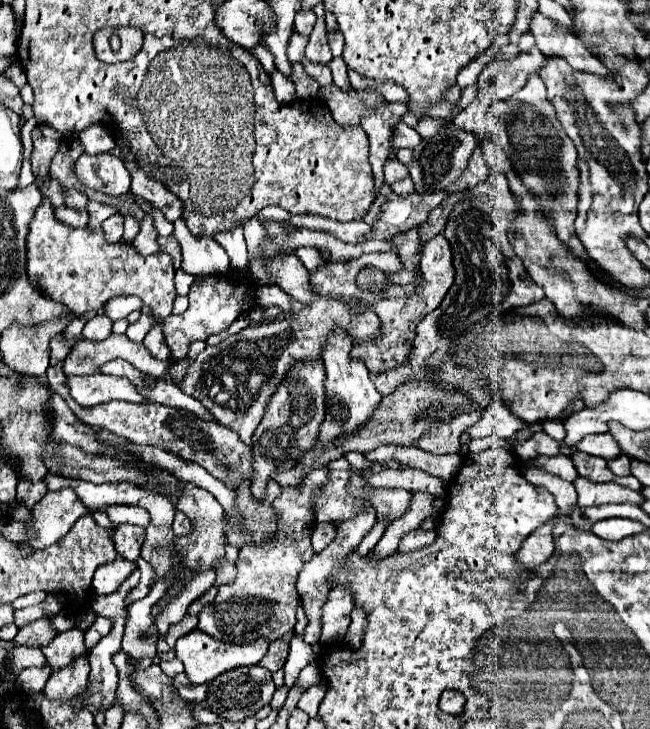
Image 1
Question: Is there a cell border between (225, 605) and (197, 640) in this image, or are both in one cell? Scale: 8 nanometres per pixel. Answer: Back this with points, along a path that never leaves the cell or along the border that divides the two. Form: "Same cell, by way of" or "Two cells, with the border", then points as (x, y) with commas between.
Two cells, with the border (197, 628), (210, 634), (213, 638), (218, 638), (228, 643), (244, 644), (245, 642), (256, 641), (260, 637), (268, 638), (270, 641)

